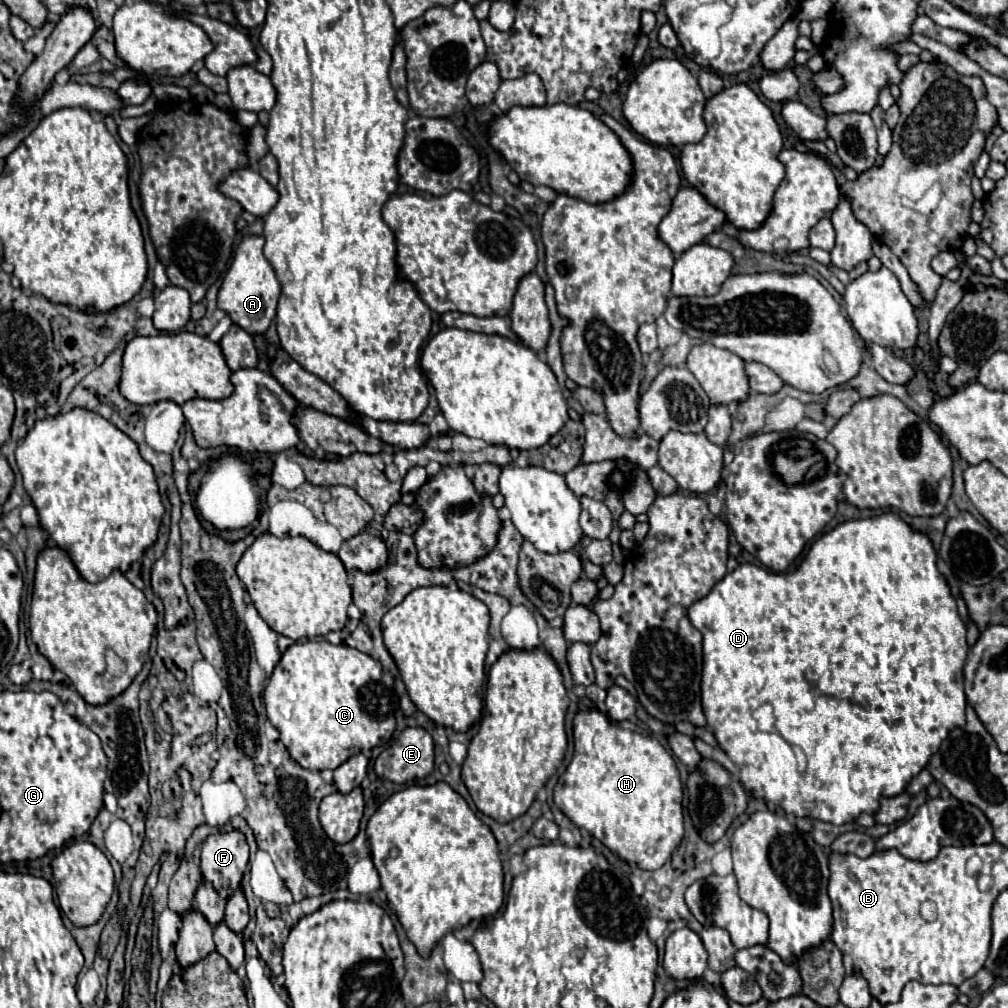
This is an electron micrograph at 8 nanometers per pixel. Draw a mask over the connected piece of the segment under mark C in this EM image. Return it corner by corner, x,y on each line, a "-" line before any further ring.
305,640
295,642
283,652
269,678
269,684
265,686
263,702
269,722
281,734
279,740
299,766
307,770
335,770
353,754
367,752
375,746
385,746
391,740
395,732
397,704
391,702
391,694
383,694
383,690
391,692
387,686
393,686
393,676
369,654
363,654
345,644
335,646
327,640

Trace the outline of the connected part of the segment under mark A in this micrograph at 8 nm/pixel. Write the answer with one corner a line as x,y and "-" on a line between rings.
245,236
243,242
239,244
233,262
227,270
227,276
223,280
223,286
219,290
219,298
217,298
217,306
233,320
233,324
237,324
239,328
243,328
249,334
265,334
271,320
275,318
275,310
277,310
277,300
281,294
281,284
275,276
273,266
267,262
267,258
263,256
263,246
265,240
263,236

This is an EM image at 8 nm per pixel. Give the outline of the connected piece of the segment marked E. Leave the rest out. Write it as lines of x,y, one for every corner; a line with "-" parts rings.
405,728
377,756
375,774
395,784
425,778
433,770
433,740
423,728

